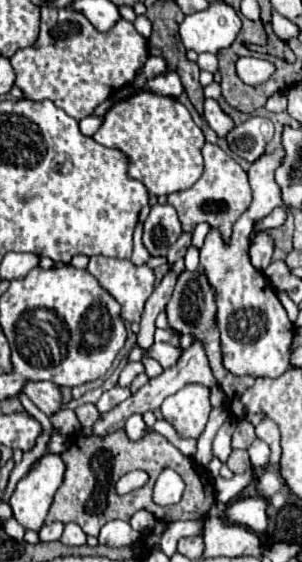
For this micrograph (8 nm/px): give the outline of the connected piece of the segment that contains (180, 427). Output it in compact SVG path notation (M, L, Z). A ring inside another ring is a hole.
M188 384L162 402L164 420L186 438L202 434L210 410L210 388L204 384Z

